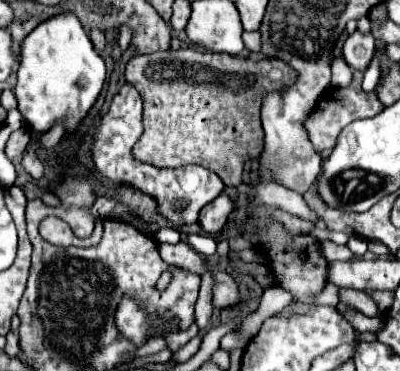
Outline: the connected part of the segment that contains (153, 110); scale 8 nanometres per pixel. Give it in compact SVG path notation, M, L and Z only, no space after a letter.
M162 51L162 53L150 53L150 55L136 55L126 63L126 71L124 77L130 85L136 87L136 91L142 95L144 99L144 135L140 137L140 141L134 145L134 157L146 163L154 163L156 167L182 167L182 165L202 165L210 171L214 171L226 185L238 187L242 183L242 171L244 171L244 161L248 159L256 159L262 153L264 147L264 131L260 125L260 107L262 107L262 95L266 91L280 91L282 87L290 87L290 83L294 83L294 79L298 79L298 75L294 75L292 67L286 67L286 63L278 61L278 79L270 79L268 71L274 69L274 61L272 59L260 59L260 61L252 61L252 59L242 59L242 57L232 57L226 53L210 53L210 51Z

